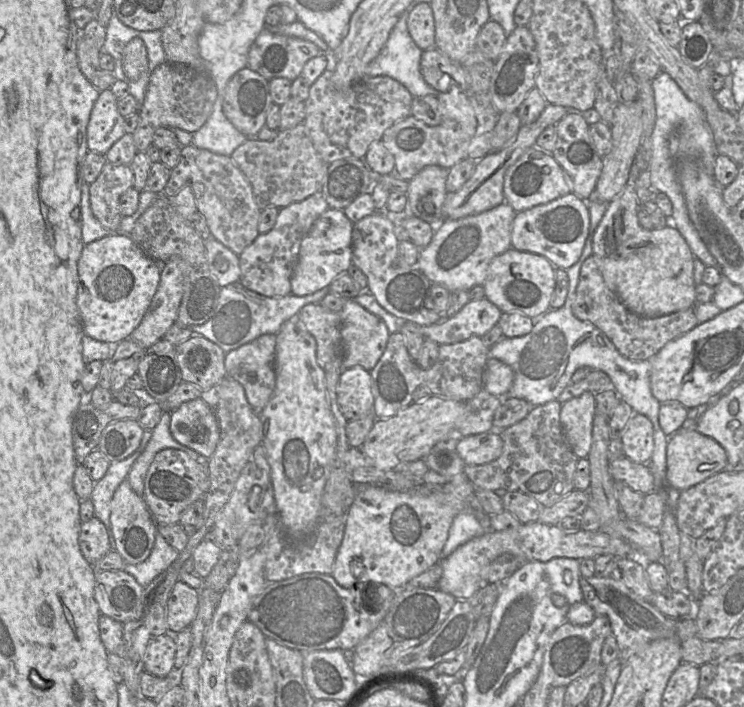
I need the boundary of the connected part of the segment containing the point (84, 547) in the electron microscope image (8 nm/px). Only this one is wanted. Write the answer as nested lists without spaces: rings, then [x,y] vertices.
[[[95,516],[82,522],[79,546],[84,558],[94,566],[112,549],[108,528]]]

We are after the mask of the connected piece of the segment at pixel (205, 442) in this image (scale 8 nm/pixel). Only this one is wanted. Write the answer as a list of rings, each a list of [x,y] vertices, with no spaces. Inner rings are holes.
[[[201,399],[186,401],[170,413],[170,432],[180,444],[208,460],[220,437],[212,409]]]

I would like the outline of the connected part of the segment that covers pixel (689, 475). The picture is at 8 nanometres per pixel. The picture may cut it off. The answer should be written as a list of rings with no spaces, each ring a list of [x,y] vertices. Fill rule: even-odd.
[[[681,427],[667,441],[667,470],[665,487],[686,490],[727,468],[724,448],[711,437],[700,434],[693,427]]]

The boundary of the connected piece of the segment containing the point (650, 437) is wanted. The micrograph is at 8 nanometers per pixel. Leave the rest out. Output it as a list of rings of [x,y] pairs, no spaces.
[[[634,413],[621,436],[625,457],[637,464],[646,464],[654,450],[654,430],[651,421],[642,414]]]

